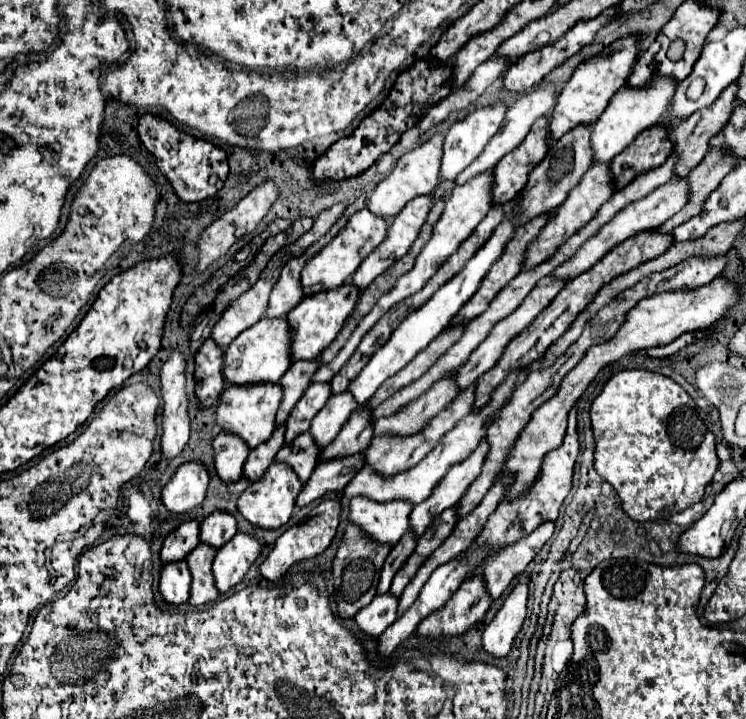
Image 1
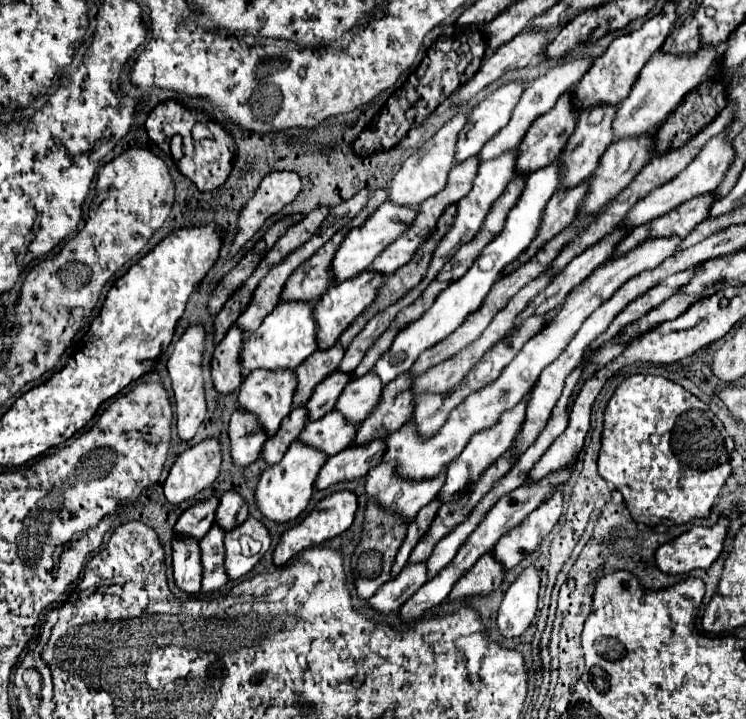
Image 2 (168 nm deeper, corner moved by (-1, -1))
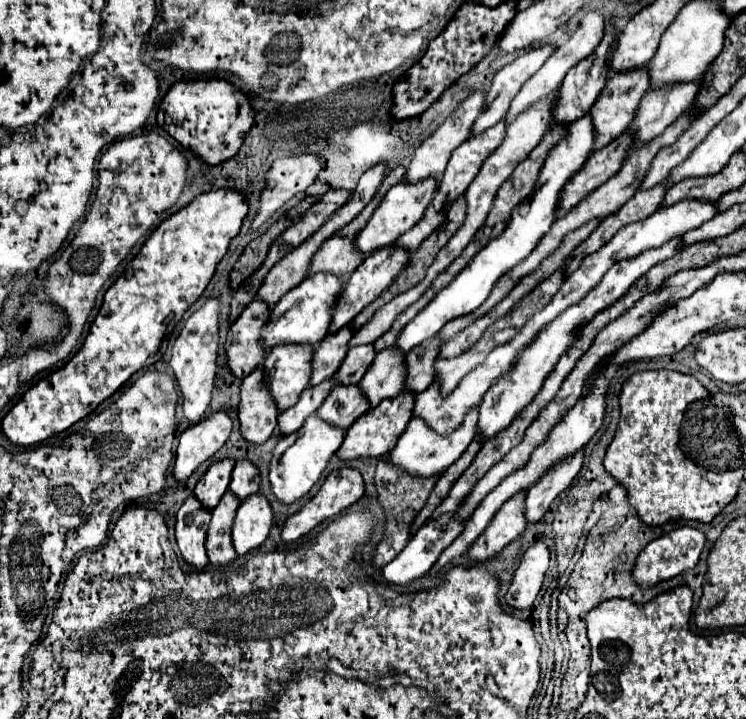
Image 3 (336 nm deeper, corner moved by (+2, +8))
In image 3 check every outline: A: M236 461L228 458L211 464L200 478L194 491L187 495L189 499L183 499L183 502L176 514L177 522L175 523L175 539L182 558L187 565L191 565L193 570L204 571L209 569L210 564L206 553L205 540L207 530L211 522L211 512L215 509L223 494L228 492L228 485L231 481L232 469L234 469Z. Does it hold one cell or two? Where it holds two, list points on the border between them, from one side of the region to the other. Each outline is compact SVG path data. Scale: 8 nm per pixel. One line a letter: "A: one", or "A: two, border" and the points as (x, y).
A: two, border (189, 494), (199, 503), (209, 512)

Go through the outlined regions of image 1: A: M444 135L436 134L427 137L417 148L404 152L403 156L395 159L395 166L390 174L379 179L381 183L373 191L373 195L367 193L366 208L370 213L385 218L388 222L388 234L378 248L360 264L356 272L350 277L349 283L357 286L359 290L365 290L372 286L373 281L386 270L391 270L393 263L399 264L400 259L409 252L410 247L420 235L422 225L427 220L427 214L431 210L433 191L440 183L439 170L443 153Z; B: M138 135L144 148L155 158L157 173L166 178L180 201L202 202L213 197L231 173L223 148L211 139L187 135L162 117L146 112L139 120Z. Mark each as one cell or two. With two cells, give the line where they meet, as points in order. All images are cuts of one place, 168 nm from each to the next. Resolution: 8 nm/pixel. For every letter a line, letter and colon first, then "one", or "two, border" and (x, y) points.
A: two, border (431, 196), (421, 195), (411, 198), (389, 224)
B: one

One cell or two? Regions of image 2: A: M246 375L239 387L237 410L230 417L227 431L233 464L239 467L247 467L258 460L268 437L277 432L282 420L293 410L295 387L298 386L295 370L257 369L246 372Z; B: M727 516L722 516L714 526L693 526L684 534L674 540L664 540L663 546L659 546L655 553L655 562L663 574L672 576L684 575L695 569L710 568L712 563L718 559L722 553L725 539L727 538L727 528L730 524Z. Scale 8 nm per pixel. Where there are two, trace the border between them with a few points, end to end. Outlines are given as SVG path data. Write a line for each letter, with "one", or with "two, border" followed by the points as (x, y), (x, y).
A: two, border (237, 409), (243, 408), (248, 412), (252, 412), (267, 437)
B: one

